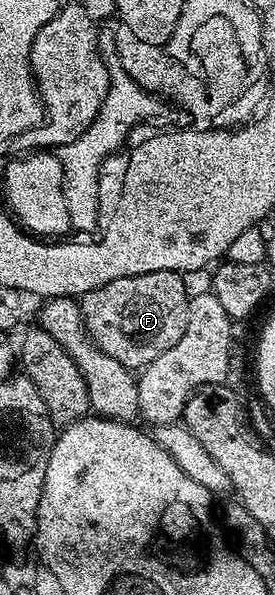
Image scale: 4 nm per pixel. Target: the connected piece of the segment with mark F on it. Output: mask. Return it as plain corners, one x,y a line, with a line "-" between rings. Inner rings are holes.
176,270
147,272
111,280
111,284
103,284
79,298
89,339
104,354
111,356
111,360
119,360
119,364
134,372
151,364
155,356
167,352
167,348
183,336
183,328
187,328
189,300
181,274

